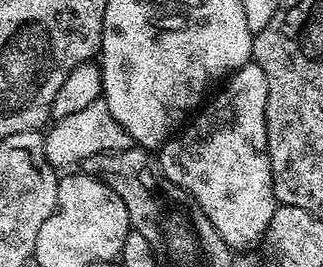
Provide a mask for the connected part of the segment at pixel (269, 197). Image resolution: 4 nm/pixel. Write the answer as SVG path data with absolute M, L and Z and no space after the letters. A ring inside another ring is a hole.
M251 60L225 79L222 88L193 115L185 129L162 143L156 166L168 181L187 190L203 208L208 208L216 232L228 245L246 250L263 239L276 205L266 151L268 80L264 80L264 68Z

